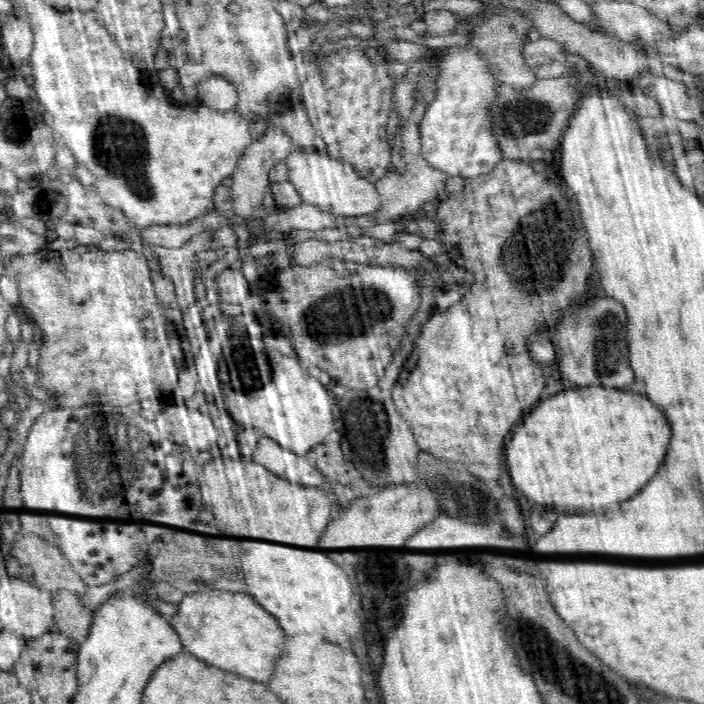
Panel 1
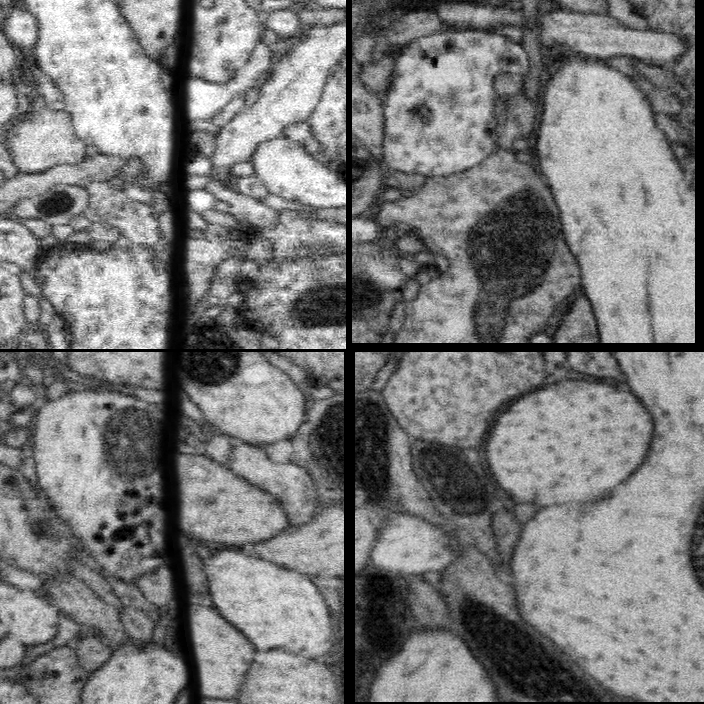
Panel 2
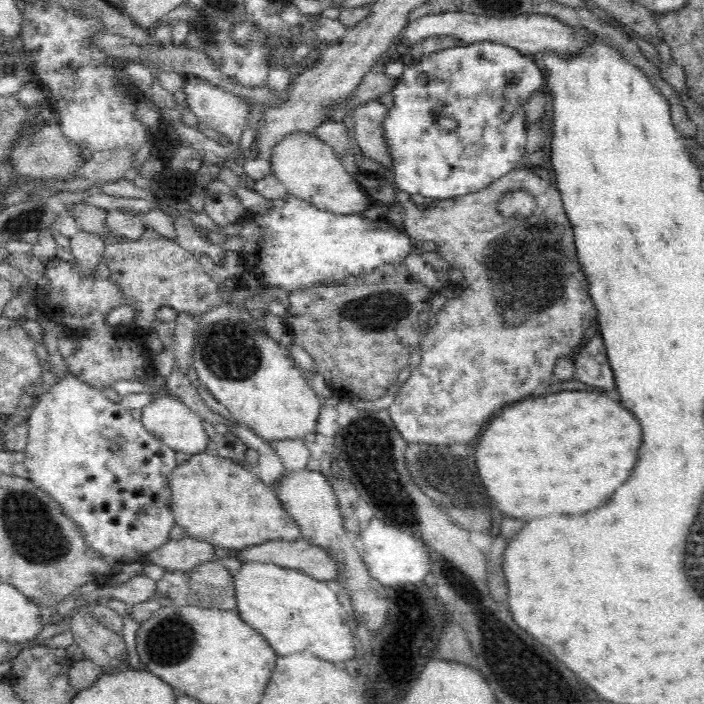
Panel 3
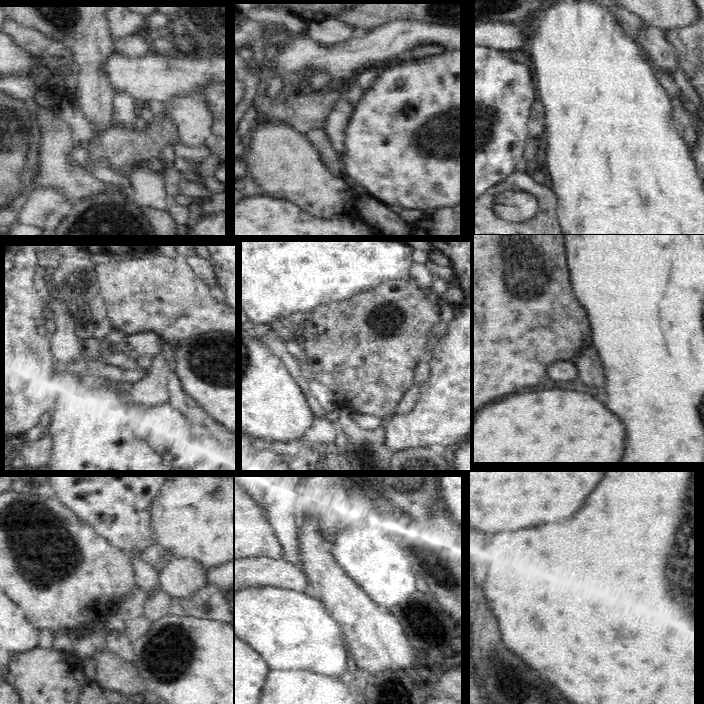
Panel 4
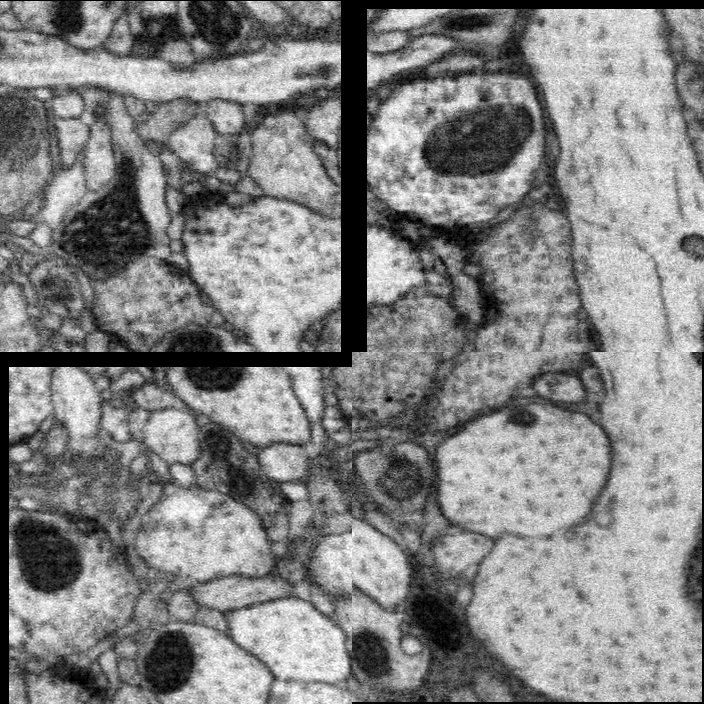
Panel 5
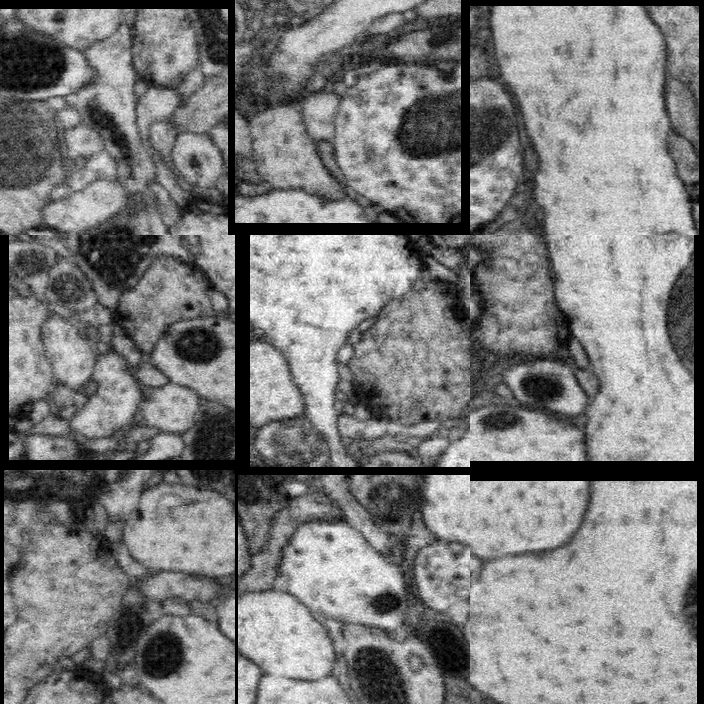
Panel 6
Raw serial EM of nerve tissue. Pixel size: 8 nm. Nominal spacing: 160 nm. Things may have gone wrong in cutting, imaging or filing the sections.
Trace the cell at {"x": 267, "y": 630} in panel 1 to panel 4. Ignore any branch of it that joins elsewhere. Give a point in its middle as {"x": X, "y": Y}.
{"x": 207, "y": 668}

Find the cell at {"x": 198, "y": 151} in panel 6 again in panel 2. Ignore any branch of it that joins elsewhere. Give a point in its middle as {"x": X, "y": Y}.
{"x": 195, "y": 100}

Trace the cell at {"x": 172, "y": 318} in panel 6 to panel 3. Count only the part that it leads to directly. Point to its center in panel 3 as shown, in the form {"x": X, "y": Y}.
{"x": 155, "y": 273}

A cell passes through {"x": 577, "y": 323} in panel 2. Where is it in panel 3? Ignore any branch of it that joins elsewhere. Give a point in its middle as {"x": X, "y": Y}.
{"x": 593, "y": 368}

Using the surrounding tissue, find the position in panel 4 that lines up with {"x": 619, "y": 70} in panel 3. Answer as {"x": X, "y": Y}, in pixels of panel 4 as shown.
{"x": 618, "y": 67}

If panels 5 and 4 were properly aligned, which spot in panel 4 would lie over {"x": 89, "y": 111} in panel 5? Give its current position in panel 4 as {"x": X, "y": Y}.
{"x": 83, "y": 114}

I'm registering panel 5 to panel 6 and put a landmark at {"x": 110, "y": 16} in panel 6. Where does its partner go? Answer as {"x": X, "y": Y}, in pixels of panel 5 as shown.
{"x": 106, "y": 8}

